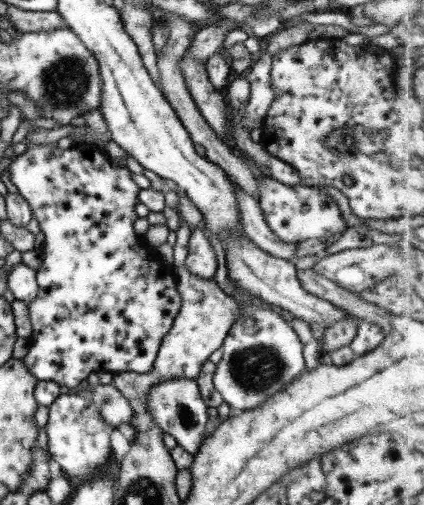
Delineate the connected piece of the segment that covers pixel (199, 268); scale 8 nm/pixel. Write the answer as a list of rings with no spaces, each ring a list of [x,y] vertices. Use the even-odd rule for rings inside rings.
[[[195,228],[191,233],[185,266],[192,274],[208,280],[216,274],[216,252],[199,228]]]

